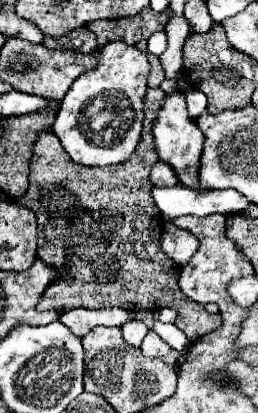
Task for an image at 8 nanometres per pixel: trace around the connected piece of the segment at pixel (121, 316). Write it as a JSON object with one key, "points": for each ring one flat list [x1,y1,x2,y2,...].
{"points":[[73,308,63,312,59,318,75,336,83,338,95,326,123,326,125,322,133,320,133,312,109,308,109,310,87,310,87,308]]}

